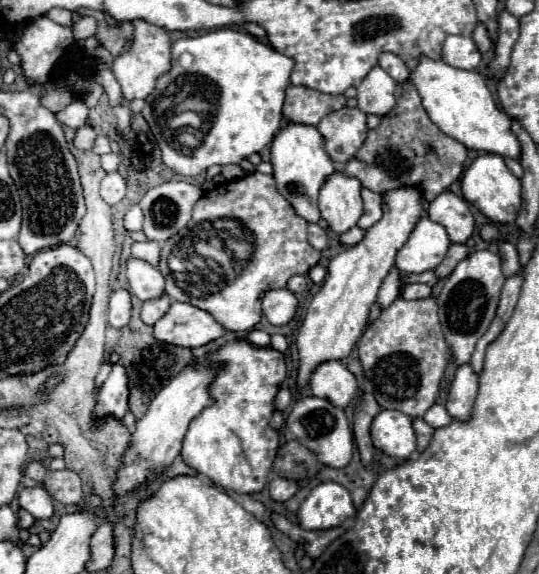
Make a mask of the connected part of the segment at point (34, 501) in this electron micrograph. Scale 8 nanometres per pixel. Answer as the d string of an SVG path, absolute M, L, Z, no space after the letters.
M25 487L19 497L19 507L29 511L37 521L39 519L49 519L53 515L53 503L51 495L43 487Z

